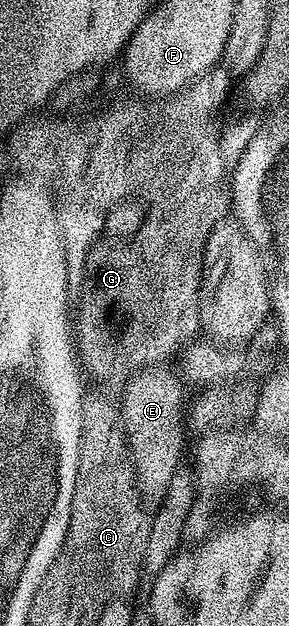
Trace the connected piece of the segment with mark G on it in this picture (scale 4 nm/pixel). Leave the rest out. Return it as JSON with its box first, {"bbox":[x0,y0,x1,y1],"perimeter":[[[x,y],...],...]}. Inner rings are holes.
{"bbox":[75,186,231,382],"perimeter":[[[214,186],[212,188],[200,188],[191,194],[182,204],[172,209],[162,220],[146,219],[146,222],[139,231],[133,235],[130,240],[124,242],[114,242],[112,239],[105,238],[93,245],[93,249],[87,254],[85,259],[85,274],[79,285],[81,291],[81,313],[75,316],[75,351],[79,357],[79,363],[86,373],[89,372],[97,380],[118,380],[124,382],[133,376],[139,370],[147,366],[163,364],[173,359],[184,349],[185,345],[190,343],[202,331],[201,326],[201,275],[205,265],[205,251],[207,250],[207,238],[211,230],[221,220],[226,219],[231,212],[231,196],[228,191],[224,192],[224,187]]]}

